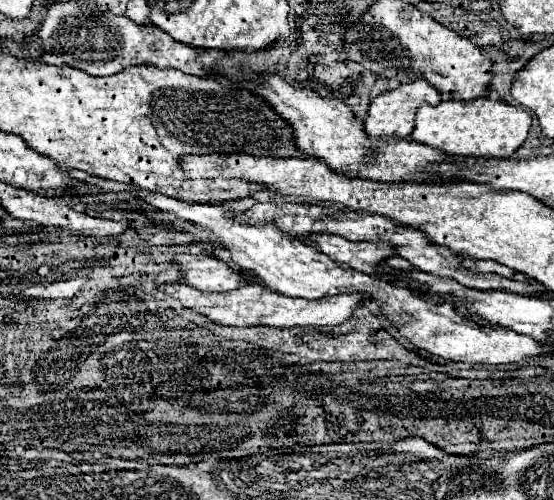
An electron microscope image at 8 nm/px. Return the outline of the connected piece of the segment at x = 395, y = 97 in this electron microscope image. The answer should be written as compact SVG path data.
M416 79L412 83L404 83L398 89L386 91L386 93L378 95L376 99L372 99L372 103L368 107L368 117L364 121L364 131L370 137L386 137L386 135L392 135L392 137L408 137L414 131L414 115L416 115L416 109L422 103L438 105L440 101L442 101L440 91L436 91L432 85L428 85L428 81Z

